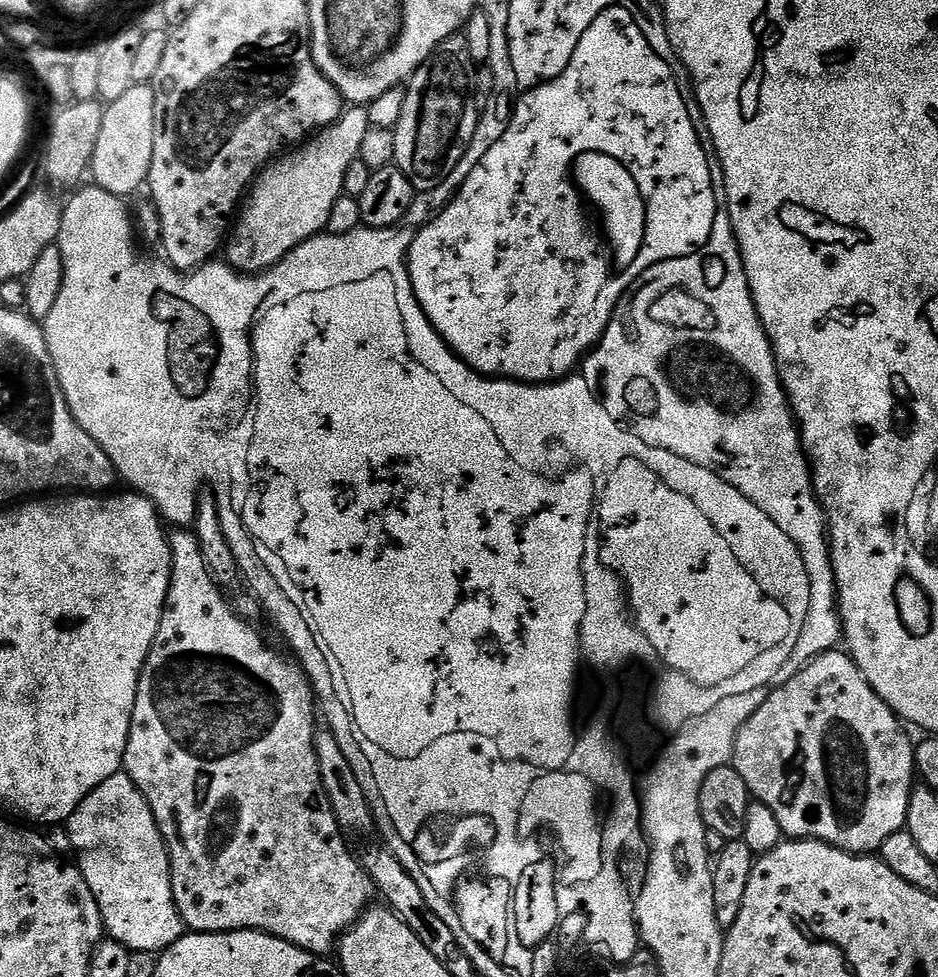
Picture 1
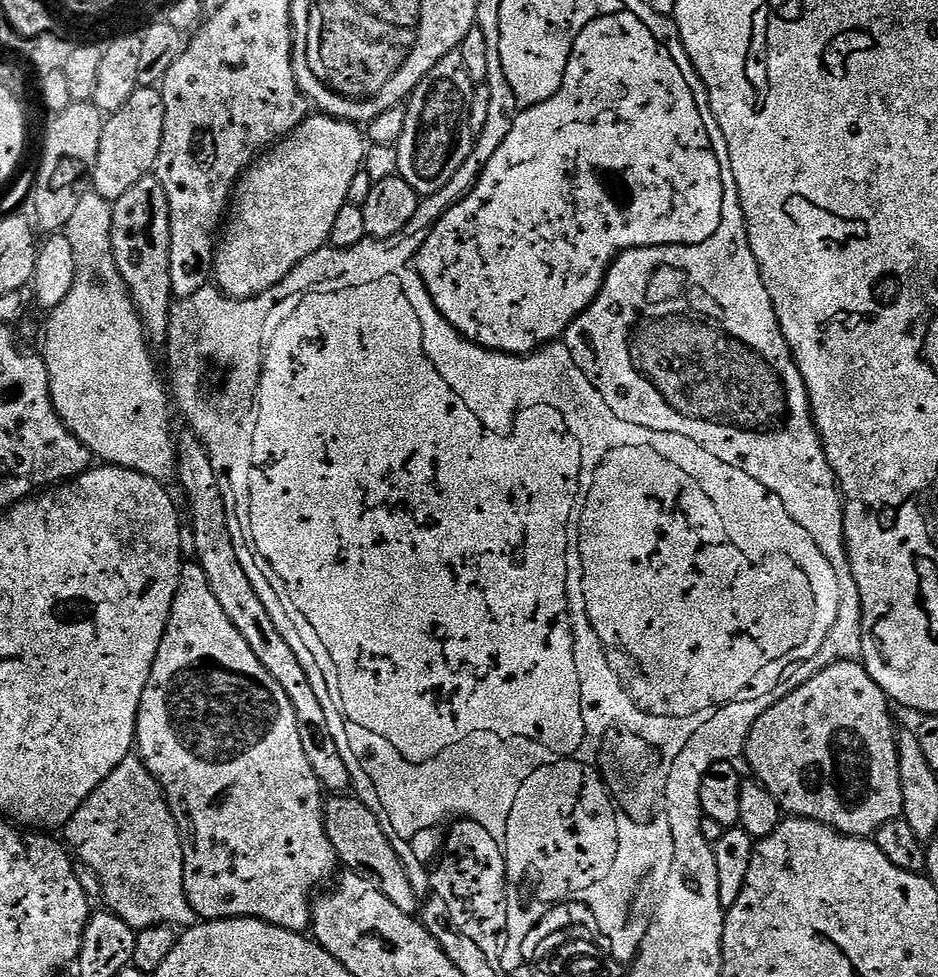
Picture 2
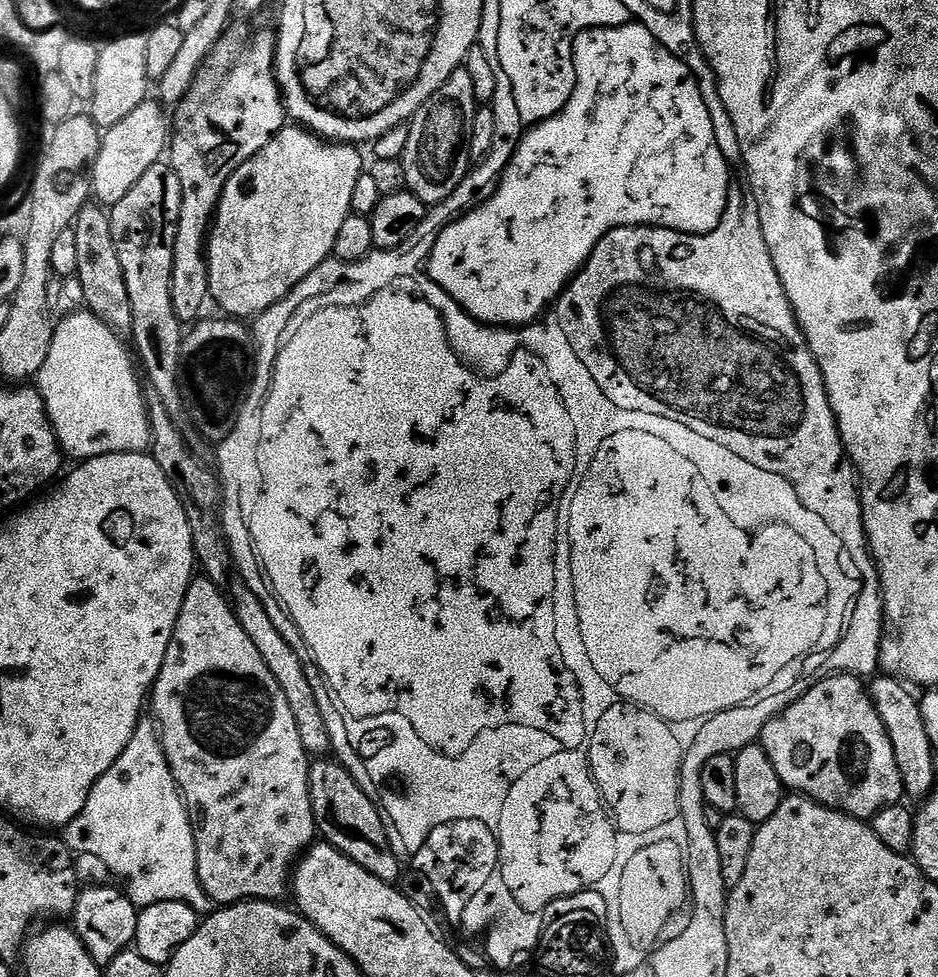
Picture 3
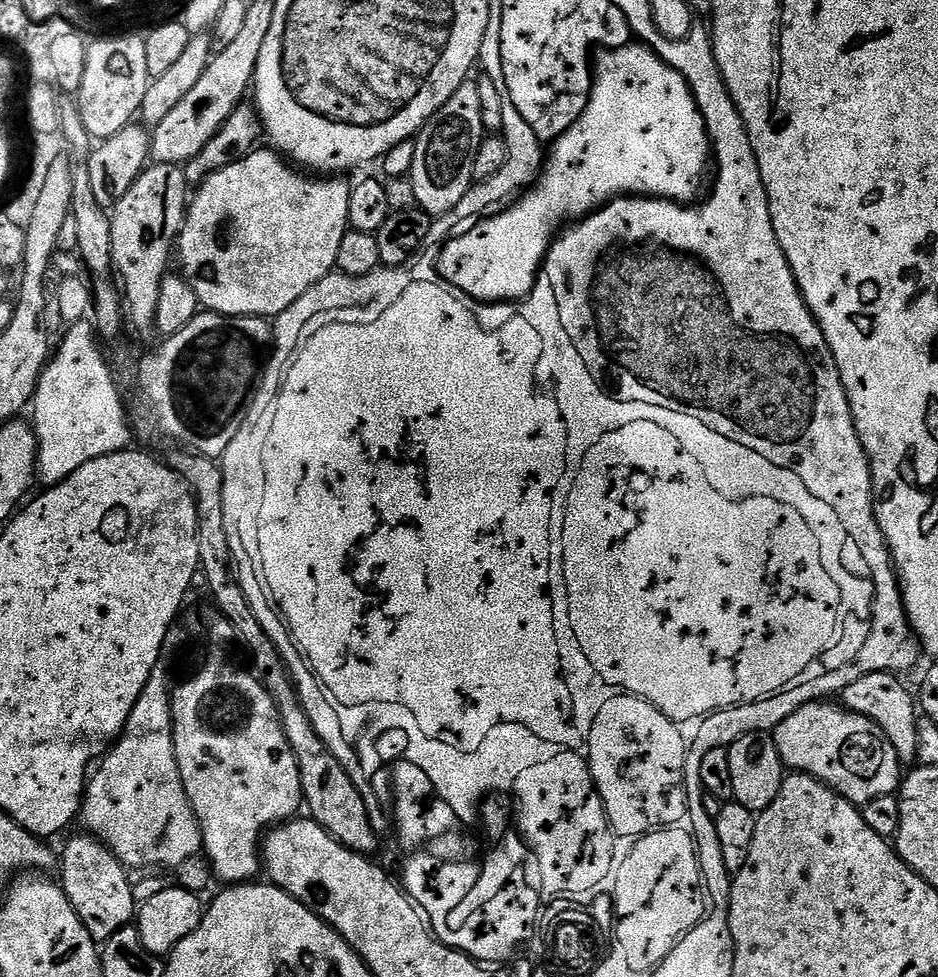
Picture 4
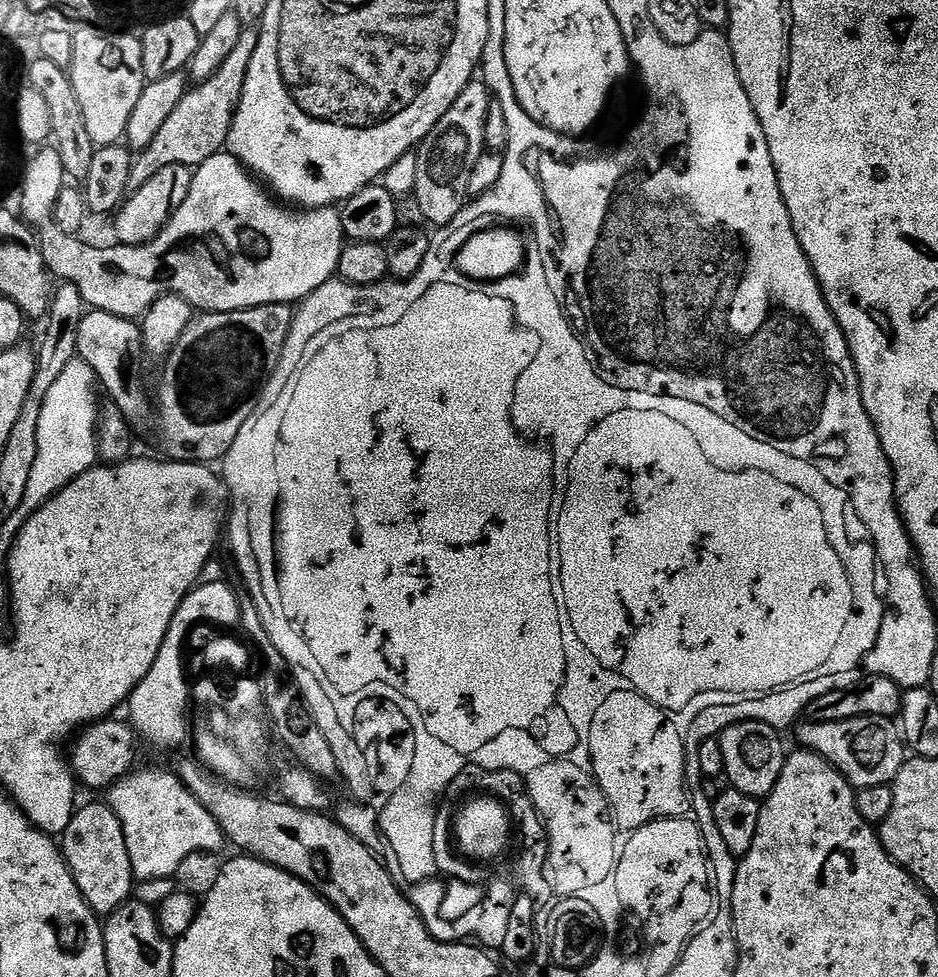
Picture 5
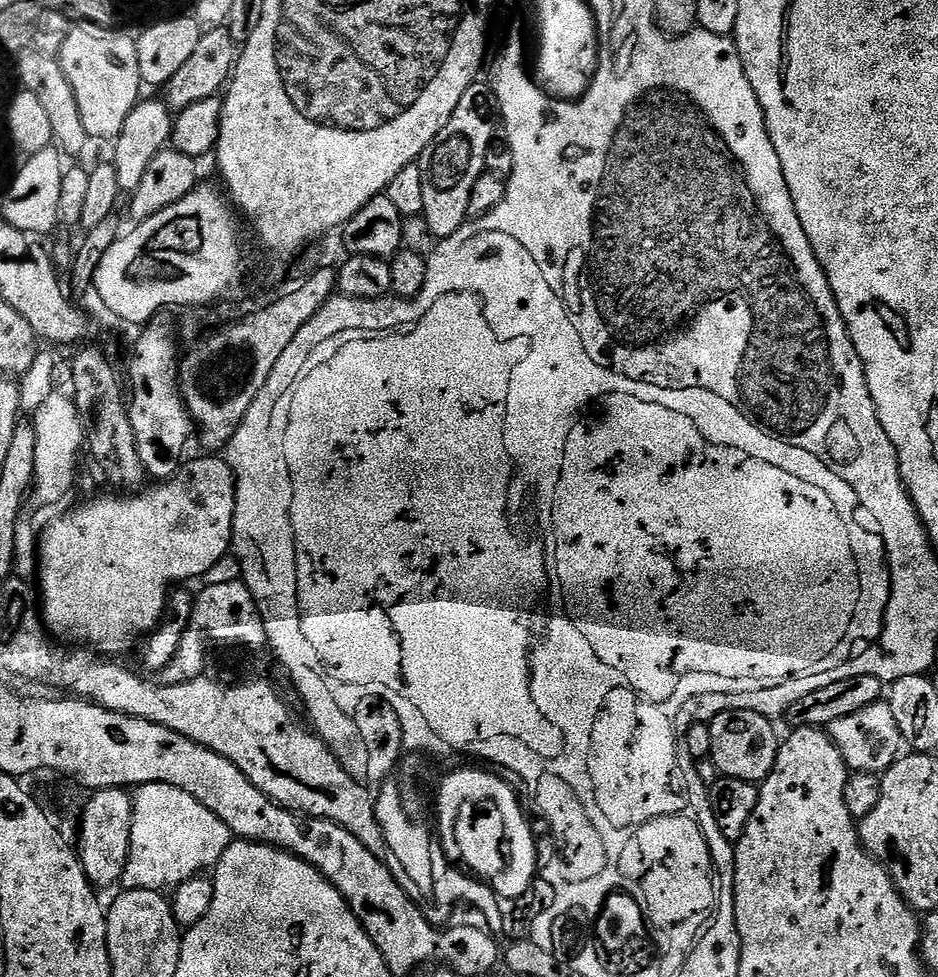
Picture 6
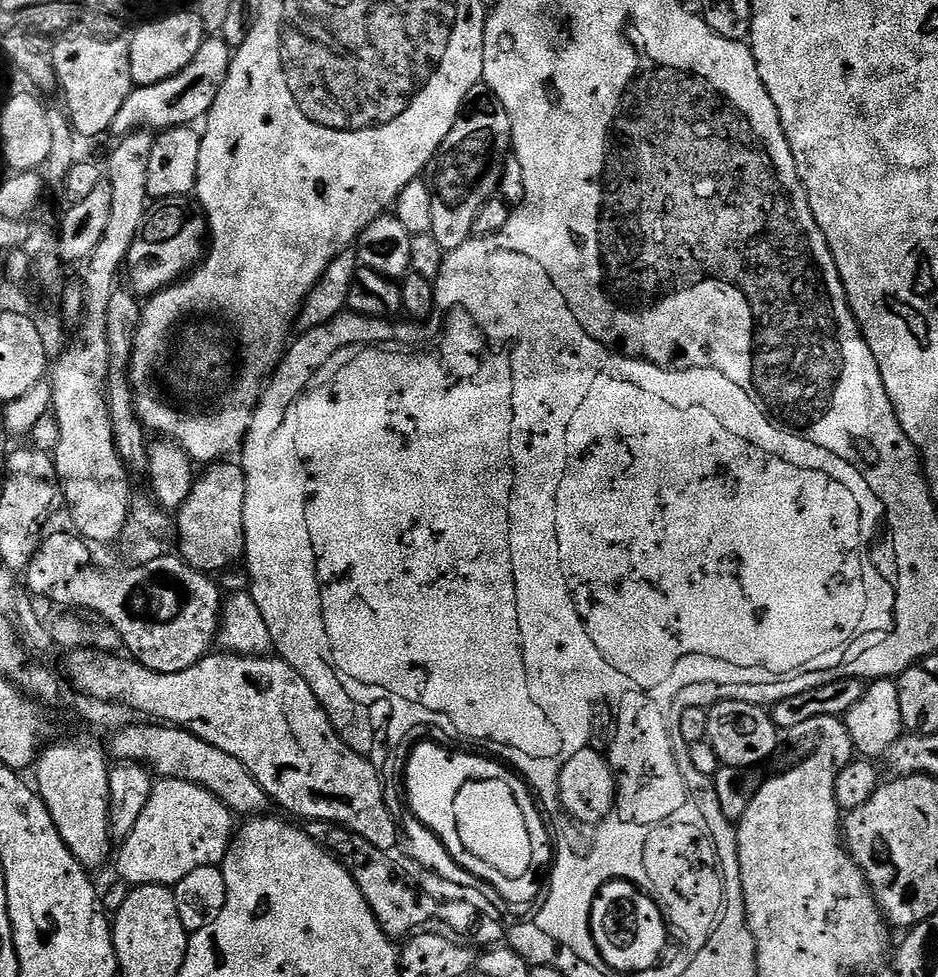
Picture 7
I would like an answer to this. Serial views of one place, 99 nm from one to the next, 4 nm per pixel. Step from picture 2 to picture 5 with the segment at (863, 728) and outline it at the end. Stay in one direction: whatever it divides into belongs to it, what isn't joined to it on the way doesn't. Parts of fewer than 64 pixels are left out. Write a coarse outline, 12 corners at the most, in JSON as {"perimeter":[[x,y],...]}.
{"perimeter":[[886,716],[804,722],[853,789],[891,784],[906,744]]}

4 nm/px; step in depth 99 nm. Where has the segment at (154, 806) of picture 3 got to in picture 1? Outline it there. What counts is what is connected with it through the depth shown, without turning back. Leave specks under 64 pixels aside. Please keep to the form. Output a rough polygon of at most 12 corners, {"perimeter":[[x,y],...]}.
{"perimeter":[[123,771],[66,821],[104,931],[131,953],[186,934],[168,843]]}

